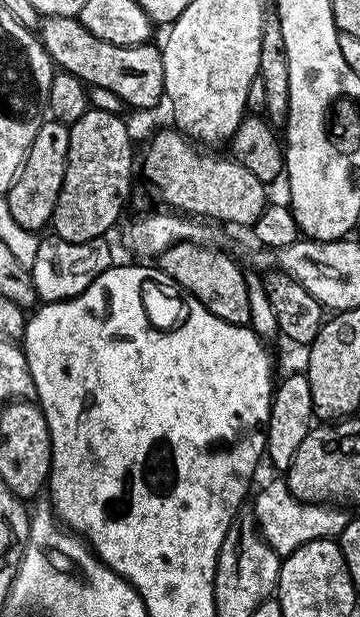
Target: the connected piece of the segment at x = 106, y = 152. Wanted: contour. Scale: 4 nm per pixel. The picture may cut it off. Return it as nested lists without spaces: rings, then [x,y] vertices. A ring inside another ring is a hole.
[[[88,109],[70,126],[66,176],[50,223],[54,234],[70,242],[103,238],[120,218],[132,186],[132,138],[128,126],[108,110]]]

